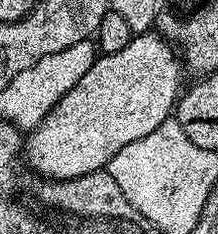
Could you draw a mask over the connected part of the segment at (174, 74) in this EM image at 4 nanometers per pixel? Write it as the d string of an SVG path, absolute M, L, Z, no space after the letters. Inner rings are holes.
M157 33L135 34L134 38L128 41L128 45L124 45L124 49L120 49L120 53L112 53L111 55L99 54L94 60L92 69L88 69L88 73L84 73L84 77L80 77L80 81L77 85L68 88L64 93L64 97L42 118L42 122L25 136L25 162L31 171L47 179L75 179L76 177L84 177L93 171L101 171L109 168L112 157L116 157L116 153L120 153L120 149L124 149L124 145L132 145L132 141L148 139L152 133L152 129L156 129L160 126L165 119L171 118L172 112L175 110L180 98L180 92L184 87L182 75L184 76L184 67L180 62L179 56L176 54L175 48L167 43L161 35Z

